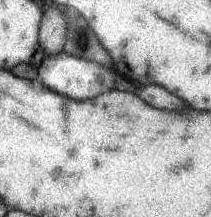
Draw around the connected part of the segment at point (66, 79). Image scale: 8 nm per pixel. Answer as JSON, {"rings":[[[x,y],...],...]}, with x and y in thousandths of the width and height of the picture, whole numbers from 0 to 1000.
{"rings":[[[294,235],[209,258],[171,323],[175,364],[204,373],[223,410],[261,410],[336,456],[441,456],[526,419],[545,392],[536,318]]]}

